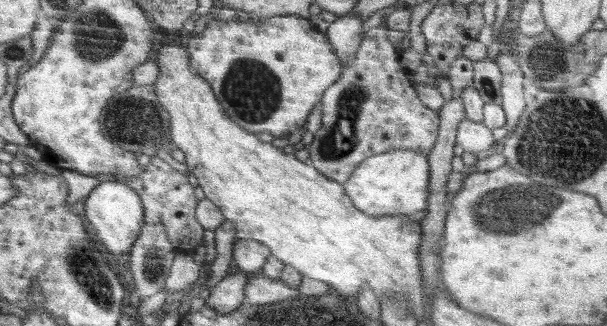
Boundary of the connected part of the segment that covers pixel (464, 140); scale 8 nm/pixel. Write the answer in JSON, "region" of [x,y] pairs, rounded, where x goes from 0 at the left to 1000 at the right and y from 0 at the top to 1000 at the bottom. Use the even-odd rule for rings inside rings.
{"region":[[[763,362],[753,387],[751,445],[771,469],[802,463],[815,436],[809,393],[802,393],[796,374],[779,374],[773,362]]]}

